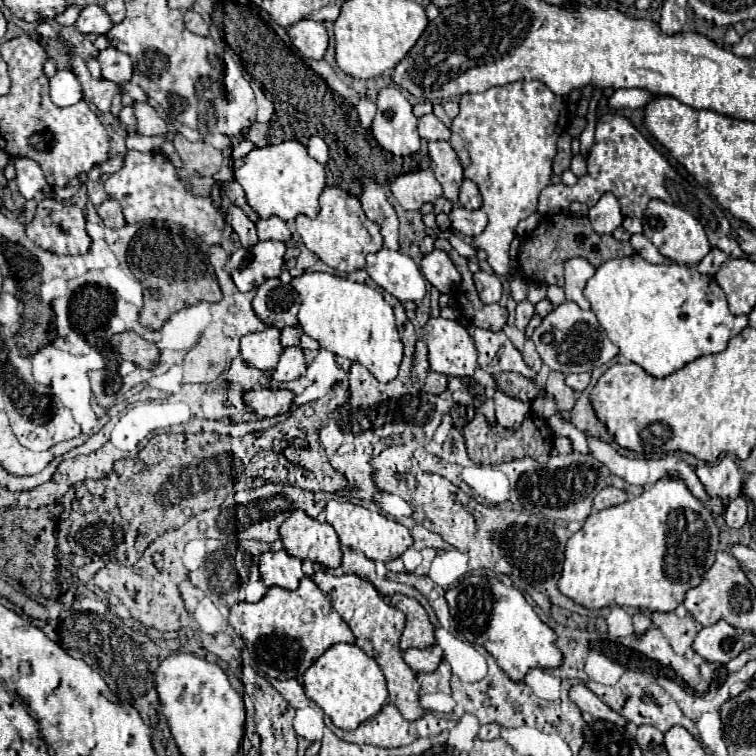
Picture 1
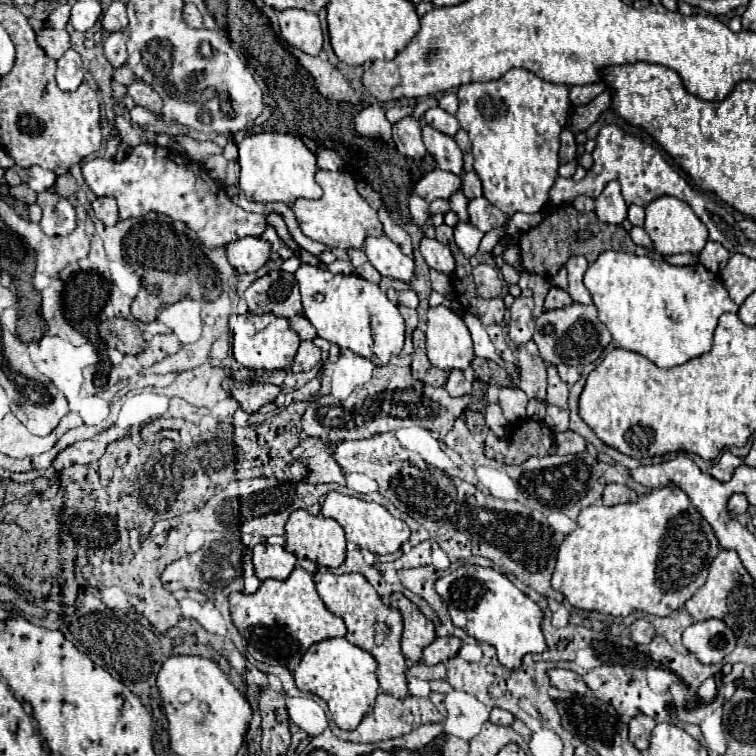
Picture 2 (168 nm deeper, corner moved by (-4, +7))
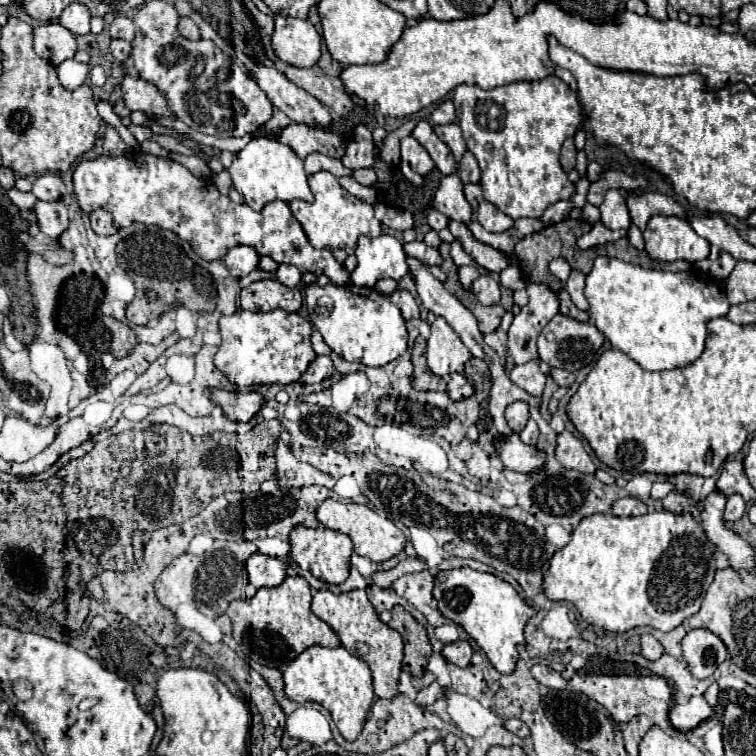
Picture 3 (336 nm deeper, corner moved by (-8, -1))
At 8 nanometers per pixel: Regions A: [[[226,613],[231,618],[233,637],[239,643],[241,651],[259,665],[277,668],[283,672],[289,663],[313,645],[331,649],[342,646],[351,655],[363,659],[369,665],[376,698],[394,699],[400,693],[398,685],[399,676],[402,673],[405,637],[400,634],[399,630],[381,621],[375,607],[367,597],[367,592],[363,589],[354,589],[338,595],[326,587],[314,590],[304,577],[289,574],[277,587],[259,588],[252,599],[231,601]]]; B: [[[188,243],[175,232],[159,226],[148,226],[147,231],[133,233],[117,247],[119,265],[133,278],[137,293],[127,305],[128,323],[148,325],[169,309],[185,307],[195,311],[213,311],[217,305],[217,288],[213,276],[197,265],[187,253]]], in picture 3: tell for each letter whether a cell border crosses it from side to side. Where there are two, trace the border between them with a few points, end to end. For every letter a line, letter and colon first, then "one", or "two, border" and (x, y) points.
A: two, border (313, 589), (311, 591), (310, 608), (336, 634), (341, 645)
B: one

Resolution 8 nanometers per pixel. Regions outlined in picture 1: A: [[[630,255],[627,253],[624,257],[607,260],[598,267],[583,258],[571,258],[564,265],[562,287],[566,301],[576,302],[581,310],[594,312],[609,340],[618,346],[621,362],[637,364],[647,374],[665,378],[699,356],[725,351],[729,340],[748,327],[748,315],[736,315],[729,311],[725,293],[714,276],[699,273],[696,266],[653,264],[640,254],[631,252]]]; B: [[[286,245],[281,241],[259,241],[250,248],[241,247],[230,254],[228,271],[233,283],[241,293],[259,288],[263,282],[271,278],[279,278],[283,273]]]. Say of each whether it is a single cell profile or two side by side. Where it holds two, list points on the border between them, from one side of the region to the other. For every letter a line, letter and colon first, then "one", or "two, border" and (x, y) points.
A: two, border (597, 267), (586, 282), (583, 290), (590, 304), (590, 309)
B: one

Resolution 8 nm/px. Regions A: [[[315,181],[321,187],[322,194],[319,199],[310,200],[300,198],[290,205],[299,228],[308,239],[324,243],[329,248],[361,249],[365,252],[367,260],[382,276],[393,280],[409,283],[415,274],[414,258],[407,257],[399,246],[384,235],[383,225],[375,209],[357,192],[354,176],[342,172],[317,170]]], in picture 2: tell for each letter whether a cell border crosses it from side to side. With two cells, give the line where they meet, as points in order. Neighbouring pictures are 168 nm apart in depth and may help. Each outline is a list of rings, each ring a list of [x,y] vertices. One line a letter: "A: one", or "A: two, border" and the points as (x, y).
A: two, border (383, 235), (368, 236), (363, 242), (363, 249)

